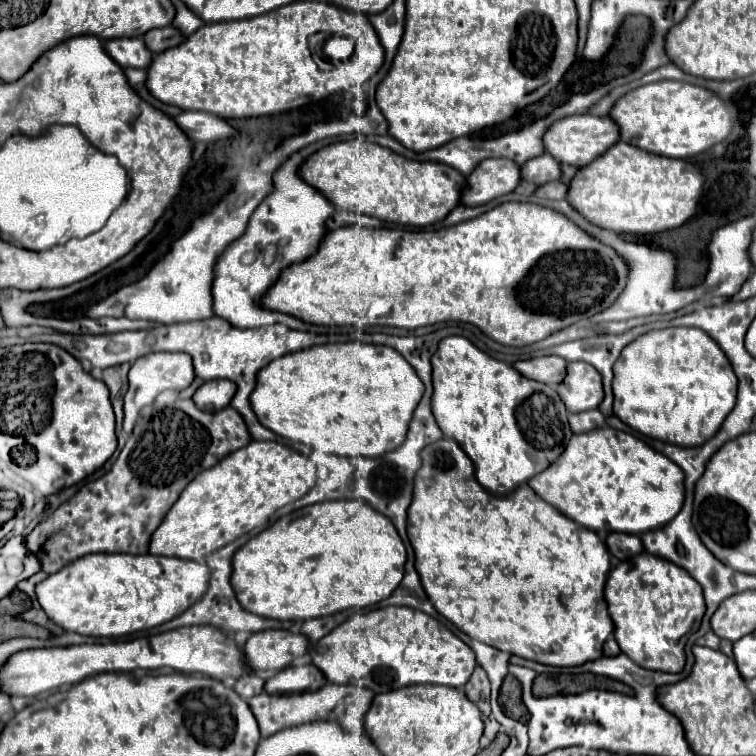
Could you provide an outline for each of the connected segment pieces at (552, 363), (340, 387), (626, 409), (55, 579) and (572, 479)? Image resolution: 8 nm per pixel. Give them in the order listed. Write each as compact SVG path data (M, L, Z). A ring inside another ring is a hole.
M541 356L541 358L529 358L529 360L519 360L513 364L517 372L523 376L543 382L543 384L559 384L565 378L565 366L567 362L559 356Z
M365 342L323 344L299 350L283 358L273 360L257 376L255 392L251 392L251 408L259 422L271 432L311 446L313 450L325 450L335 456L383 456L399 448L405 440L407 426L413 410L423 396L423 384L415 370L403 360L403 356L389 346L375 346Z
M665 328L641 334L627 344L613 366L613 412L633 430L677 446L701 446L723 424L737 400L737 378L723 350L699 328Z
M87 554L37 584L37 600L63 630L115 638L159 626L195 604L207 590L209 568L193 560L167 556Z
M613 428L573 434L563 456L527 482L539 498L597 534L641 534L661 528L683 504L683 472L643 440Z

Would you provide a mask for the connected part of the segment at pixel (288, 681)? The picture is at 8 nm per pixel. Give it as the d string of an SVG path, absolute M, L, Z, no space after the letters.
M313 664L287 666L285 670L279 670L275 676L267 678L265 692L271 692L271 694L289 694L289 692L319 690L325 682L327 682L325 676Z

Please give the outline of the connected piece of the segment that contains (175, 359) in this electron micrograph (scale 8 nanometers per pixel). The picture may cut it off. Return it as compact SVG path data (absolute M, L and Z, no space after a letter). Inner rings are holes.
M155 352L155 354L147 354L135 360L135 364L129 370L129 390L125 394L125 432L129 434L135 426L135 420L139 416L139 410L143 406L149 406L155 402L155 398L163 392L163 390L185 390L191 382L193 382L195 374L193 374L193 362L189 354L171 354L171 352Z

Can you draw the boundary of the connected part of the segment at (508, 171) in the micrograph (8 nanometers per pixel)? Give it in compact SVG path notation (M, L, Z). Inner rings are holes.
M487 158L467 176L467 188L461 194L463 206L487 204L493 198L509 194L521 182L519 166L507 158Z

